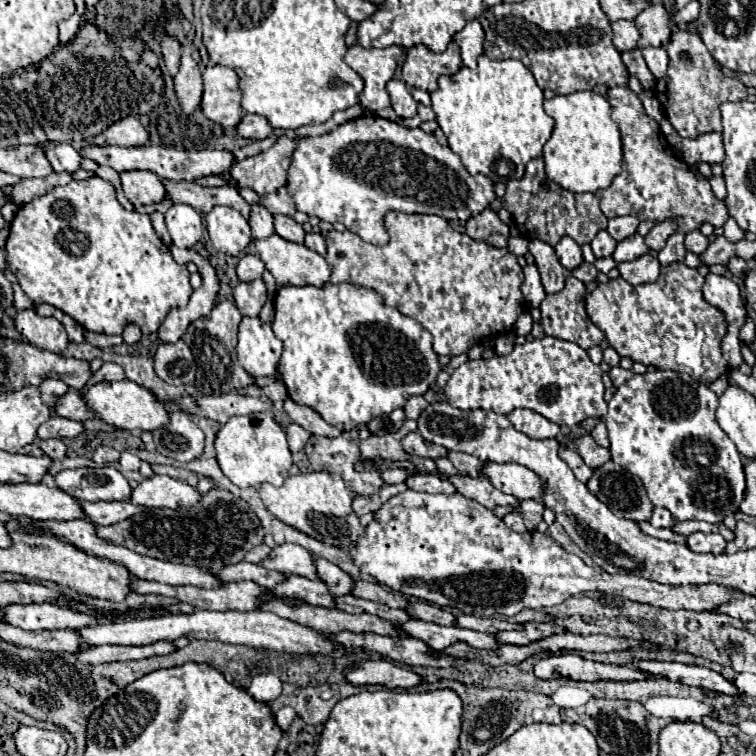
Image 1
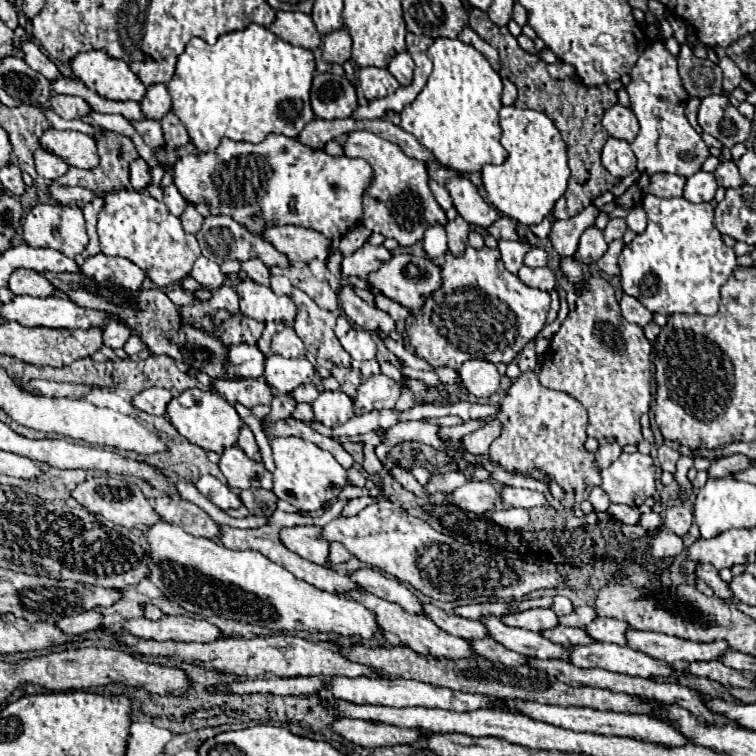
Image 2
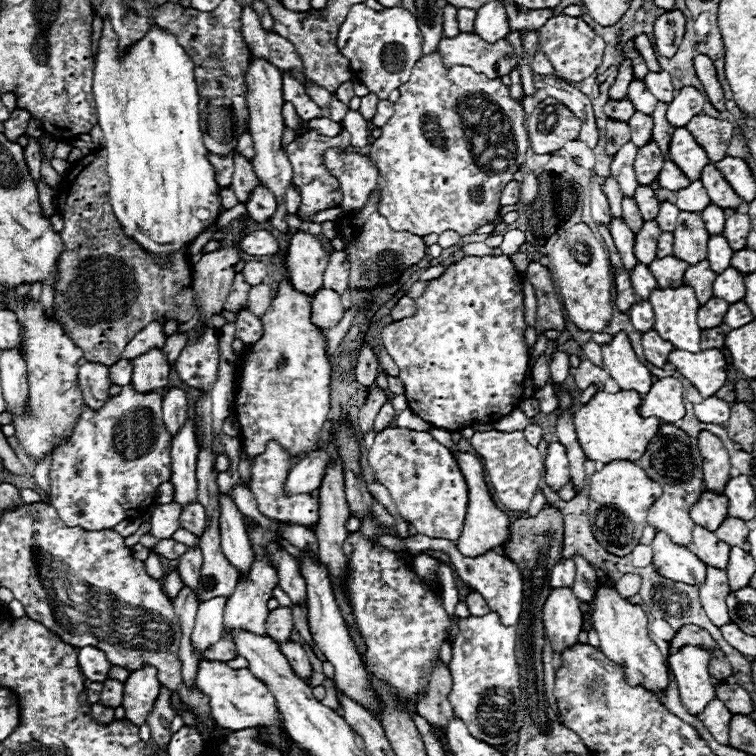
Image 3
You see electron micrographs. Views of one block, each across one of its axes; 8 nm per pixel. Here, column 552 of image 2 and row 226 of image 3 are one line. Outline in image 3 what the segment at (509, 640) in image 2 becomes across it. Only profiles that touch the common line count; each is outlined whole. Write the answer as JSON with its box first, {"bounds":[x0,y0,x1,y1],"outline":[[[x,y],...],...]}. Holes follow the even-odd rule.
{"bounds":[634,220,662,266],"outline":[[[648,220],[644,222],[642,230],[636,234],[636,246],[634,246],[634,252],[636,252],[636,258],[638,262],[642,262],[644,266],[648,266],[652,260],[656,260],[656,250],[658,250],[658,238],[660,238],[662,230],[658,228],[656,220]]]}

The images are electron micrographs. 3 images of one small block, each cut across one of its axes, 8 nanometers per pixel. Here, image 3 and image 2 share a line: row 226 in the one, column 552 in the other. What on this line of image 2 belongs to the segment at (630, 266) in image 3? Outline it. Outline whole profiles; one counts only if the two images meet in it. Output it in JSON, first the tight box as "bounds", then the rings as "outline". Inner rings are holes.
{"bounds":[500,608,558,632],"outline":[[[536,608],[536,610],[518,612],[518,614],[506,614],[500,620],[506,626],[526,628],[526,630],[534,630],[534,632],[544,632],[544,630],[558,626],[558,616],[554,614],[554,610],[548,610],[548,608]]]}

